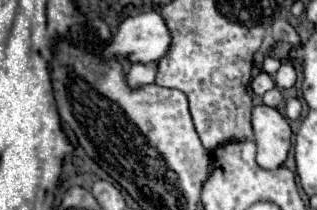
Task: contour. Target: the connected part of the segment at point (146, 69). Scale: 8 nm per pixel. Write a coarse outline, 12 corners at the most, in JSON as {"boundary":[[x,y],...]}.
{"boundary":[[133,62],[127,74],[131,88],[151,84],[157,64]]}

